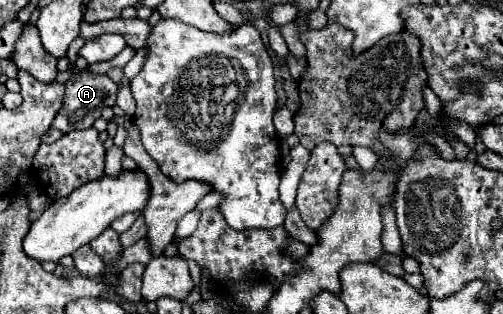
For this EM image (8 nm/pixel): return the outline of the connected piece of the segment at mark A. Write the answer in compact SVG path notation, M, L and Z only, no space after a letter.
M75 72L67 82L65 82L65 98L63 98L63 106L57 112L53 126L57 130L61 130L63 134L73 132L73 130L85 130L91 128L93 122L101 116L101 110L107 106L115 104L117 98L117 90L119 86L107 76L107 74L91 74L91 72Z

